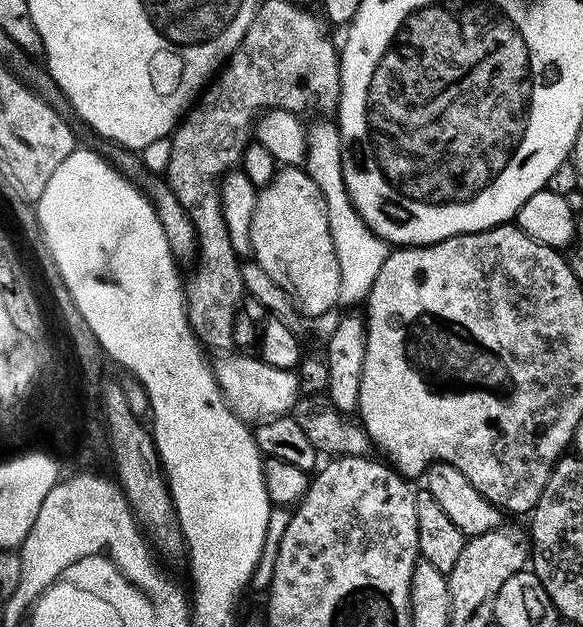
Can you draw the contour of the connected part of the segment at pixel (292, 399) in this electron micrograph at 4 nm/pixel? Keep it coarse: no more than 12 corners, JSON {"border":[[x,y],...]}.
{"border":[[260,357],[215,363],[226,404],[245,421],[288,412],[298,372]]}

